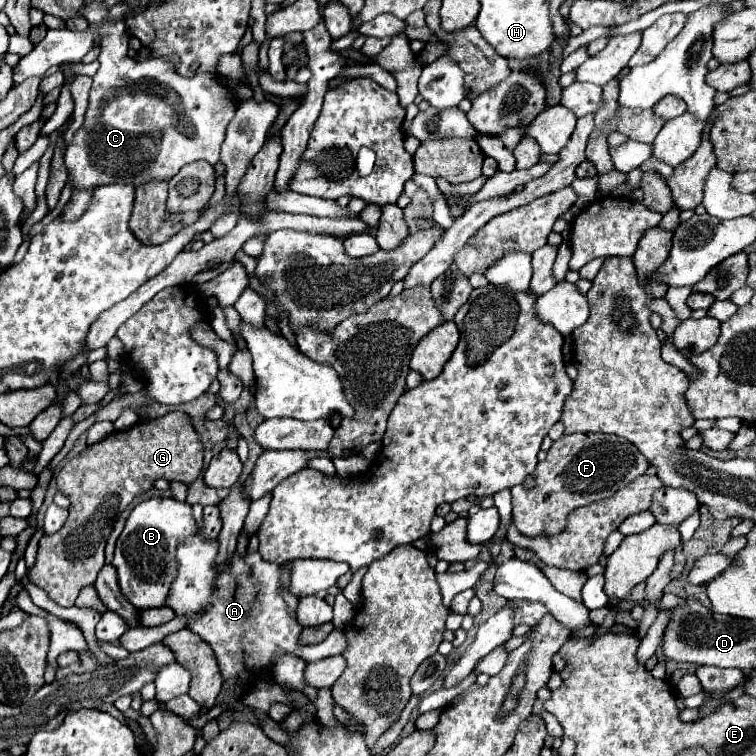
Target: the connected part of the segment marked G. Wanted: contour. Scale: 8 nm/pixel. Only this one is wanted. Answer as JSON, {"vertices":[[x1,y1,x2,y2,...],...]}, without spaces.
{"vertices":[[182,411,166,413,158,419,144,419,124,431,114,431,98,443,88,445,72,457,56,475,56,485,70,499,70,515,54,535,44,535,38,545,38,559,28,569,26,579,48,593,60,607,72,607,80,589,96,581,104,565,106,539,112,533,118,513,134,497,150,491,158,479,194,483,204,473,202,439,192,421]]}

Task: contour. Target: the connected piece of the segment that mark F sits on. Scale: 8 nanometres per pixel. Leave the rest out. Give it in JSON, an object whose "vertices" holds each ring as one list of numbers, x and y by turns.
{"vertices":[[576,433,576,435,562,435,548,451,548,457,536,465,536,471,528,475,520,485,512,487,512,519,518,527,518,531,526,537,534,537,540,533,554,535,564,529,566,515,582,505,590,505,594,501,606,499,618,489,632,483,638,475,646,473,648,469,646,457,632,445,630,441,624,441,624,437,616,435,604,435,604,433]]}

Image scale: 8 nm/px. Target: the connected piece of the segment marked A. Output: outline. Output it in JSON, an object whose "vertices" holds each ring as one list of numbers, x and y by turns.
{"vertices":[[200,503,194,505,194,519,198,523,198,533,192,539,180,543,180,547,176,551,178,575,172,581,166,605,172,607,176,611,176,615,202,611,202,617,196,619,196,621,190,621,188,629,192,629,194,633,198,633,204,641,208,641,212,645,224,681,230,679,230,677,236,677,244,685,248,685,256,677,260,677,260,675,254,675,254,673,272,667,274,665,274,657,278,657,282,653,292,653,296,657,302,657,306,663,310,663,310,661,318,661,318,659,324,659,324,657,340,655,344,651,346,637,344,637,344,633,340,629,334,629,328,635,328,639,324,639,318,645,306,645,306,647,298,645,298,635,300,635,302,627,298,625,298,621,294,617,290,617,288,605,284,603,284,599,278,593,278,589,280,589,280,583,278,583,278,577,280,577,278,565,264,561,260,557,260,553,248,553,246,557,234,555,230,559,228,567,222,573,218,573,214,569,214,557,216,557,216,549,218,549,218,539,214,539,214,541,204,541,202,539,202,531,200,531,200,527,202,527,202,505]]}

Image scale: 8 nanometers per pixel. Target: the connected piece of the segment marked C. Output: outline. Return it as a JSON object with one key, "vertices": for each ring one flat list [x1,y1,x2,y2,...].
{"vertices":[[124,24,104,27,104,37,100,43,102,53,98,57,100,69,94,75,84,123,74,133,74,139,64,153,64,165,72,179,72,189,94,189,120,181,138,189,150,181,168,181,184,165,198,159,204,159,215,166,219,161,228,121,232,121,236,115,238,103,228,101,228,93,224,93,224,81,216,73,200,73,198,65,192,65,194,75,184,77,178,75,176,65,164,57,140,61,130,57,127,53,129,36]]}

